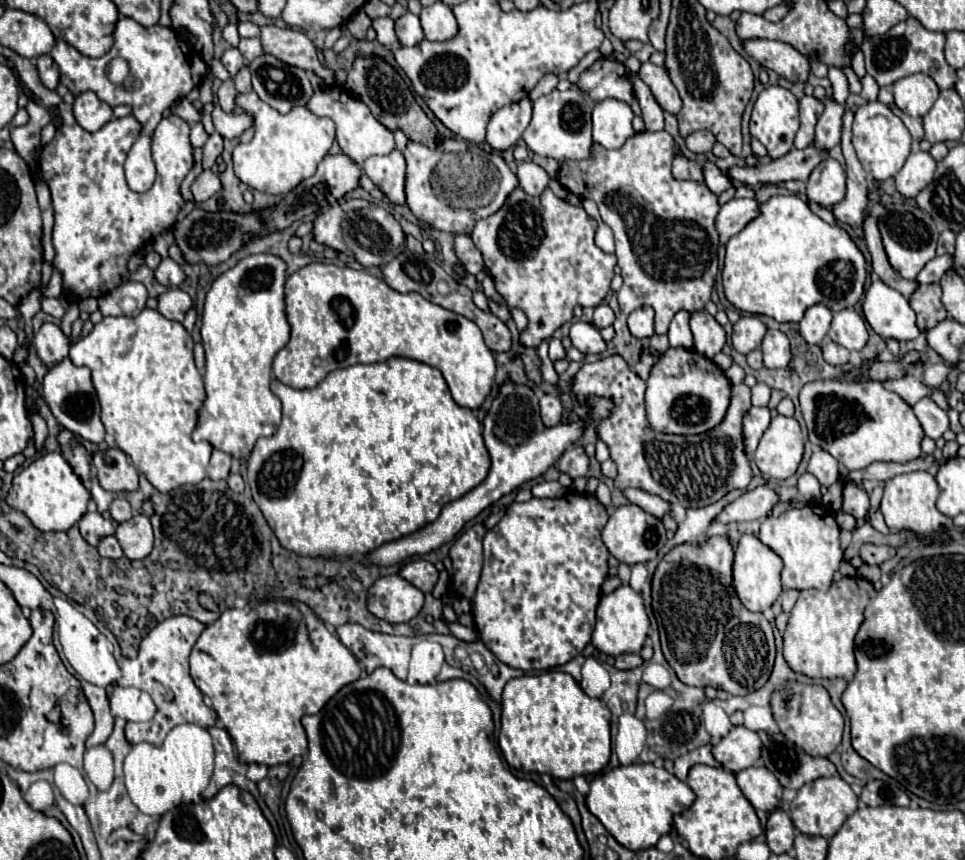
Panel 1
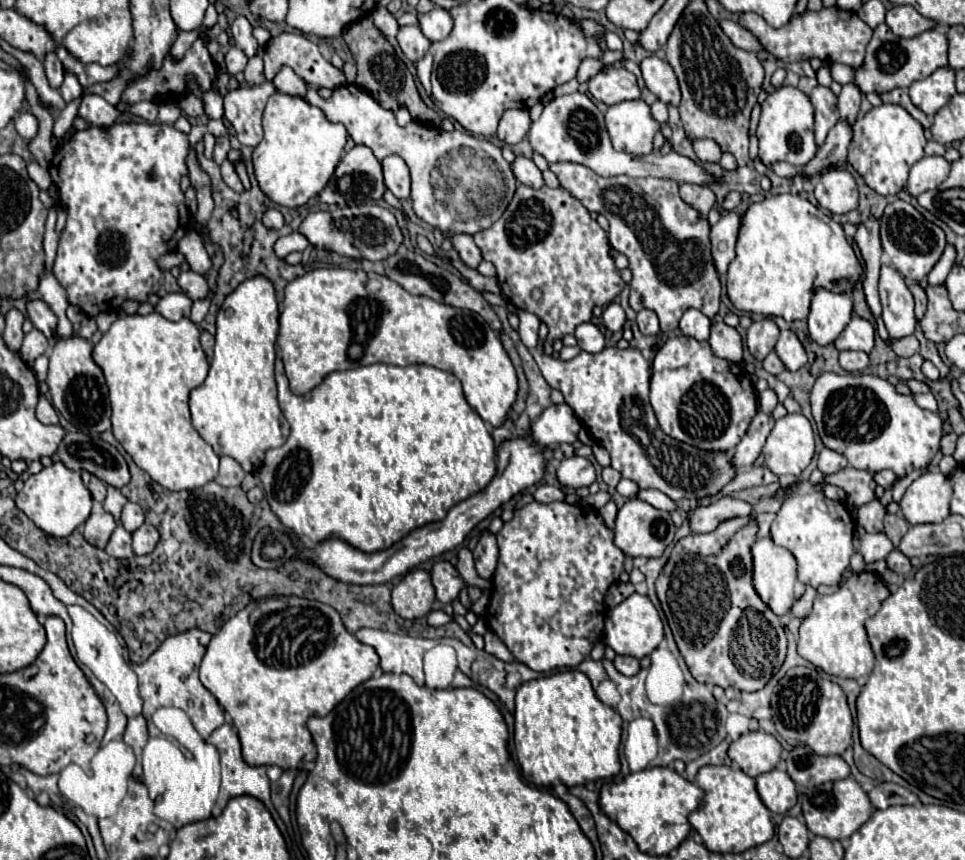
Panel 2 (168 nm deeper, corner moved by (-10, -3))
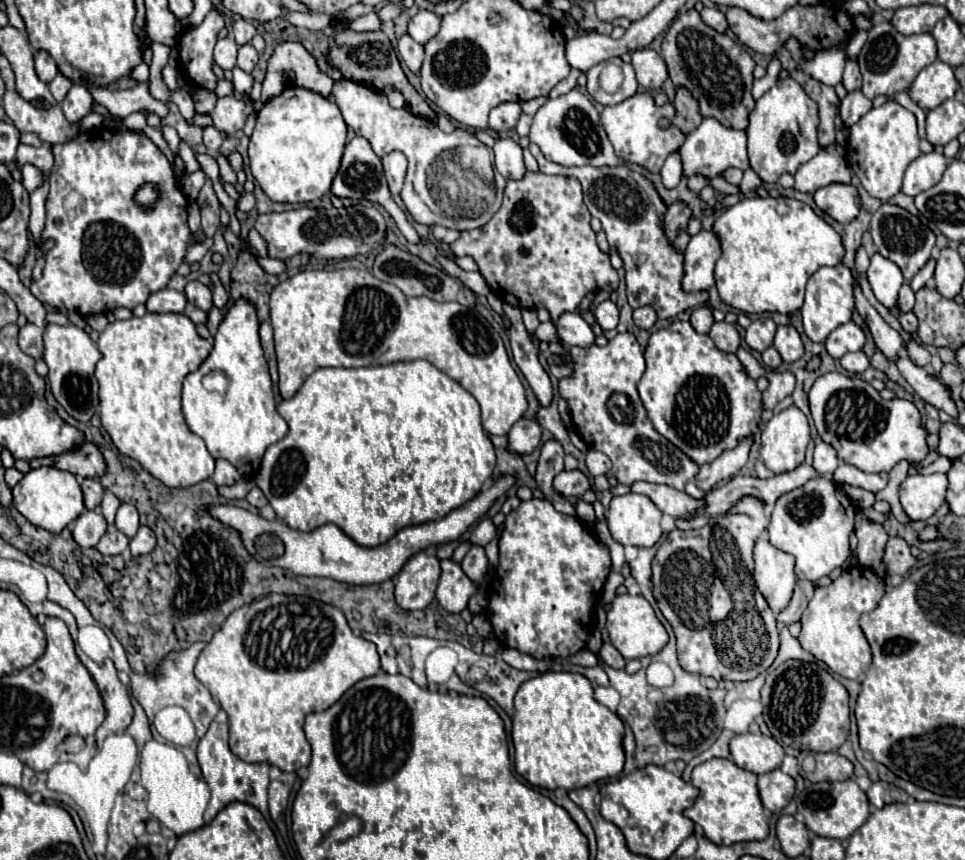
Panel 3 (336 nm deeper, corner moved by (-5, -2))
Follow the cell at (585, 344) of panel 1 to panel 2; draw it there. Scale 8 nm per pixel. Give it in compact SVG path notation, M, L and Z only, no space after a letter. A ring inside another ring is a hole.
M583 323L575 329L577 345L587 353L599 353L605 349L605 337L593 323Z

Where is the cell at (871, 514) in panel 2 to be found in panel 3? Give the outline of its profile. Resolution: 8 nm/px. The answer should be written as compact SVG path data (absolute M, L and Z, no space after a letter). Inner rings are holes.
M862 510L856 516L856 536L858 536L858 562L864 568L874 570L880 578L886 578L886 564L884 564L884 548L888 542L888 534L884 526L870 524Z

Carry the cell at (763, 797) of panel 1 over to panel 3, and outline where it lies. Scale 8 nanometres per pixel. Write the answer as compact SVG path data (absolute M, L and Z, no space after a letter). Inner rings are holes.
M772 770L758 776L758 790L764 808L770 812L780 812L794 796L794 778L782 770Z

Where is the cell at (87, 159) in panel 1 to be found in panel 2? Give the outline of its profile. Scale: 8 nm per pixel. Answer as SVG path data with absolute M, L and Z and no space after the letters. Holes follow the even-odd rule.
M115 123L113 127L101 129L101 127L89 127L83 131L75 131L55 153L55 159L49 165L49 173L51 179L57 187L59 199L63 203L63 209L67 213L67 223L65 229L61 231L61 239L59 239L59 249L57 249L57 259L55 259L55 277L57 281L65 287L69 303L79 307L83 313L87 315L99 315L103 311L119 311L119 305L131 297L139 297L139 301L145 301L149 293L157 293L159 289L159 281L163 277L163 271L157 265L157 259L165 253L173 253L177 249L177 241L187 233L187 225L189 225L189 211L183 199L183 193L179 189L179 181L183 175L189 175L187 169L187 157L191 151L191 143L187 133L175 129L173 125L163 125L163 123ZM149 171L155 173L153 179L149 179Z

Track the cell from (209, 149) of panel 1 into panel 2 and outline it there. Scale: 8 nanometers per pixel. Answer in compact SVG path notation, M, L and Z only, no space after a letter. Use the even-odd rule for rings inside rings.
M217 137L217 143L215 143L215 153L213 153L213 159L221 165L223 159L227 157L227 153L231 151L231 145L229 145L229 137Z

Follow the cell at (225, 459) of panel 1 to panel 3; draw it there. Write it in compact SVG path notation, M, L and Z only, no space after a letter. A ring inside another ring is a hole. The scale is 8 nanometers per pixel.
M218 460L216 462L216 470L212 474L212 482L216 486L232 486L238 480L240 480L240 474L232 464L226 464L226 460Z

